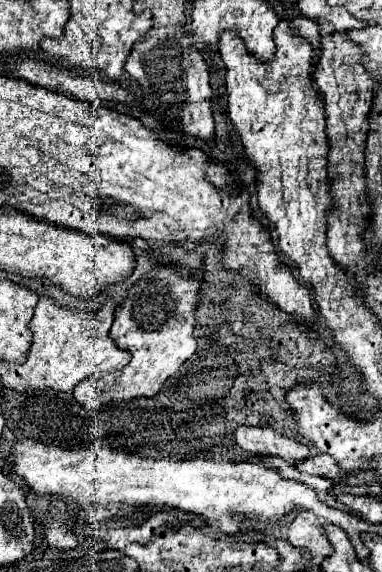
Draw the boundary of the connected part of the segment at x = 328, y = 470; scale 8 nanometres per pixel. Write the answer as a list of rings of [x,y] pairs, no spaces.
[[[312,454],[308,456],[308,460],[300,460],[294,466],[298,472],[312,474],[312,476],[322,476],[322,478],[332,478],[332,480],[338,480],[344,476],[344,472],[328,454]]]

